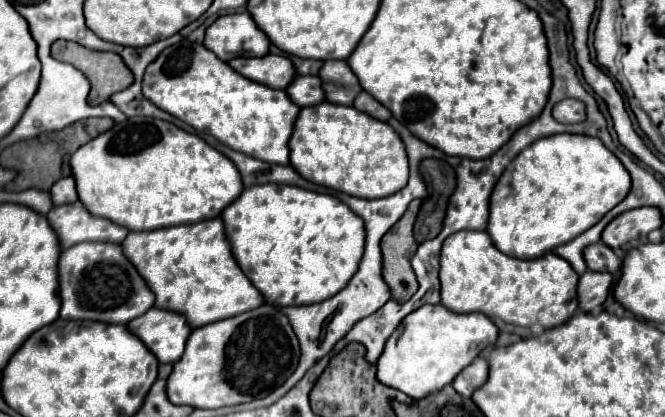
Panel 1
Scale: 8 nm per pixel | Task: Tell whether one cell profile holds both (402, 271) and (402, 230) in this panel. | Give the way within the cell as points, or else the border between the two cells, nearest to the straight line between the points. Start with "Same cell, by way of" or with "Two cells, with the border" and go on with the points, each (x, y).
Same cell, by way of (399, 251)

